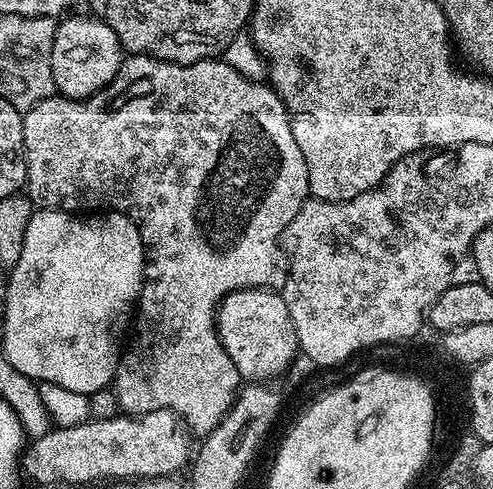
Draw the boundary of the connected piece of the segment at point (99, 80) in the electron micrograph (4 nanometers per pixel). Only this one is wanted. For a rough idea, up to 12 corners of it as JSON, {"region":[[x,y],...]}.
{"region":[[98,17],[55,27],[53,83],[84,101],[107,88],[125,60]]}

